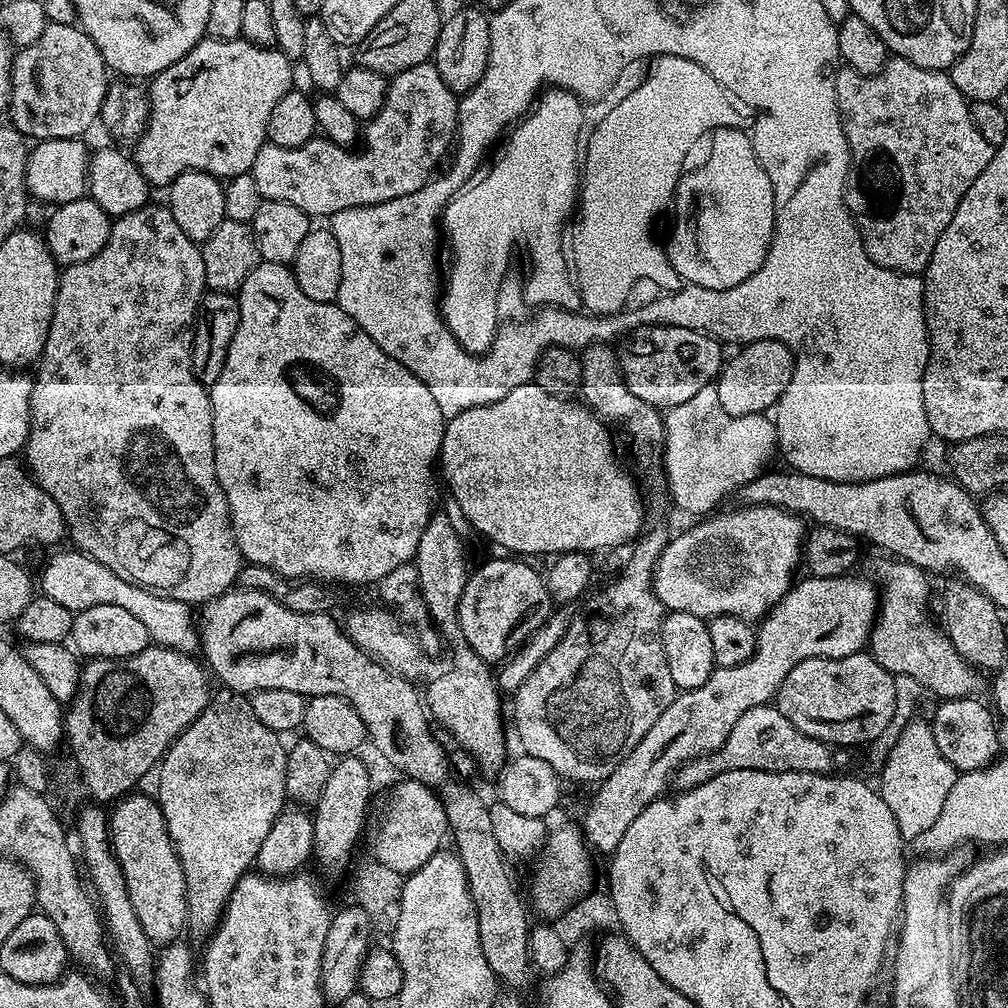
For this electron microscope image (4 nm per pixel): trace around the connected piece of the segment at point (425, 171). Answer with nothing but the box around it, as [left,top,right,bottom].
[252,62,458,218]

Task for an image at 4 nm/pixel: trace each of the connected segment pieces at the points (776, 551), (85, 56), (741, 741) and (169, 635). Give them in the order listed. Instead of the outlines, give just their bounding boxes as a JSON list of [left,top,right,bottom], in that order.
[[652,504,805,622],[6,23,110,142],[712,705,848,775],[38,551,200,654]]

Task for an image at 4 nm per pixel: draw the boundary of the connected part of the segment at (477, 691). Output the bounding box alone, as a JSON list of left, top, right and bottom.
[424,640,508,773]

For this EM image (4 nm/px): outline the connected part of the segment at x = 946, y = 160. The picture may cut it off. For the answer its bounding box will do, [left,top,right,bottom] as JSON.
[834,56,994,274]

